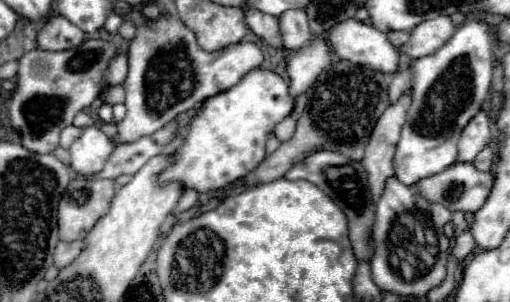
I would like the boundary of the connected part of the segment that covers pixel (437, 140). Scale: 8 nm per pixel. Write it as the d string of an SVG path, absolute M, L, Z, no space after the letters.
M469 20L457 26L453 38L431 56L413 62L413 104L409 124L401 130L395 152L395 176L413 186L423 178L435 176L457 162L457 140L467 122L481 110L491 88L493 72L493 28L483 20Z

